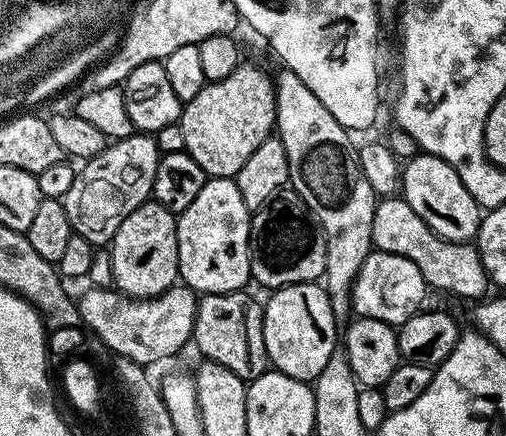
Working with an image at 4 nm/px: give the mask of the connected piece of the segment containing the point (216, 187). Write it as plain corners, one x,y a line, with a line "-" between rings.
210,178
196,194
192,206
178,217
178,274
181,283
193,288
195,293
220,295
223,292
237,292
251,283
250,274
250,222
251,209
244,206
240,198
238,181
234,178

